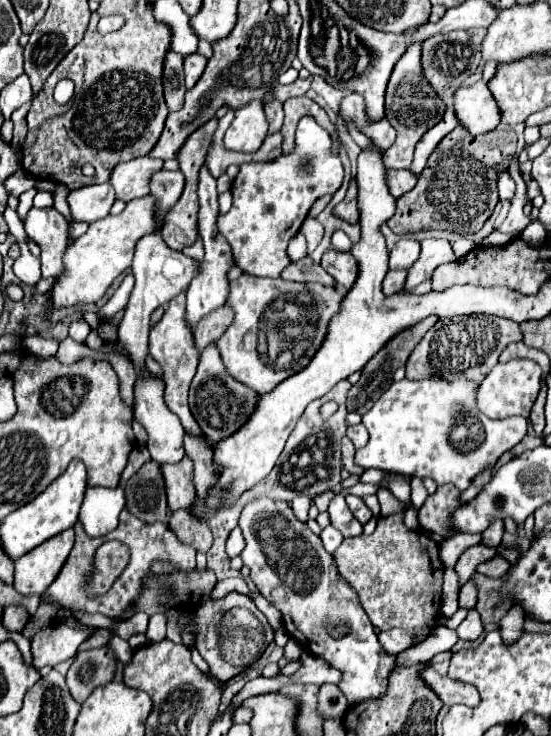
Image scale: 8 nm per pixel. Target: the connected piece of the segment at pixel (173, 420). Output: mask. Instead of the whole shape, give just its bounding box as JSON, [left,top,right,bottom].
[135,376,185,464]

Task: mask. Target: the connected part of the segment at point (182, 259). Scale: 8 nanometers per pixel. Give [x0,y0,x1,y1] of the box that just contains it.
[119,230,199,372]

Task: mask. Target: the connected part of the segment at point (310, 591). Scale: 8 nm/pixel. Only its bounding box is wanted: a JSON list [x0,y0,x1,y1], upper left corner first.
[239,500,397,704]

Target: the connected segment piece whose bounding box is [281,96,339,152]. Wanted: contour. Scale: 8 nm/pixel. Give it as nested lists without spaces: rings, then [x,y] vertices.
[[[301,96],[301,98],[289,98],[285,102],[285,122],[283,122],[283,136],[285,136],[285,142],[283,142],[283,152],[291,152],[293,148],[293,140],[295,140],[295,126],[299,124],[299,120],[303,116],[313,116],[315,120],[319,120],[319,124],[329,130],[329,134],[333,136],[333,150],[337,152],[339,150],[339,142],[335,140],[335,130],[333,130],[333,124],[329,122],[327,118],[327,112],[313,100],[309,100],[307,96]]]

